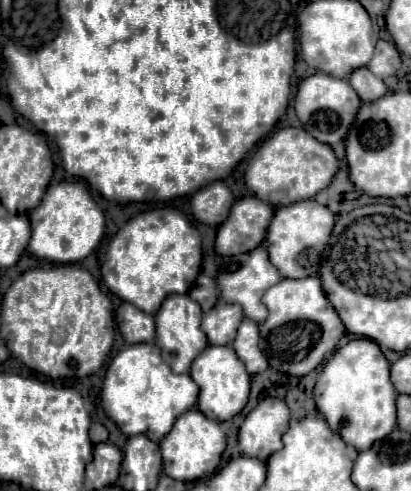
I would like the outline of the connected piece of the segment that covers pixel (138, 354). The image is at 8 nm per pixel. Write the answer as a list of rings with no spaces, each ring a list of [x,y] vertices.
[[[136,343],[122,349],[108,365],[100,401],[104,413],[120,427],[124,435],[146,435],[152,441],[164,439],[172,429],[176,417],[196,405],[200,387],[192,383],[192,377],[176,375],[160,357],[156,343]]]

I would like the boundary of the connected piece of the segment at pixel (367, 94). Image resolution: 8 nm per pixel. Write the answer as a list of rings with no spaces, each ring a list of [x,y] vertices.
[[[360,67],[352,73],[350,77],[350,83],[354,87],[354,91],[360,95],[362,101],[372,101],[372,99],[380,99],[388,93],[388,87],[386,83],[376,77],[374,73],[370,73],[366,67]]]

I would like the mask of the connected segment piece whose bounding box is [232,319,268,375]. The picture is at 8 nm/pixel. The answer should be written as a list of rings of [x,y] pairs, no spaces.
[[[244,319],[240,323],[240,331],[232,343],[236,355],[240,355],[240,359],[246,365],[246,371],[250,375],[262,373],[268,367],[268,361],[264,359],[260,347],[258,347],[258,325],[252,323],[250,319]]]

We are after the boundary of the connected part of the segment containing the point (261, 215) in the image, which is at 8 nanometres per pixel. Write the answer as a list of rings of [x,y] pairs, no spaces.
[[[244,197],[236,201],[228,219],[218,227],[216,253],[240,255],[256,249],[266,235],[272,215],[272,205],[260,201],[258,197]]]

